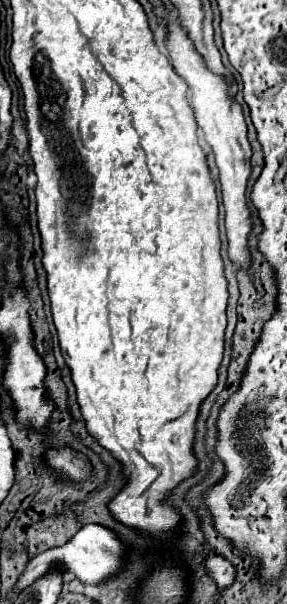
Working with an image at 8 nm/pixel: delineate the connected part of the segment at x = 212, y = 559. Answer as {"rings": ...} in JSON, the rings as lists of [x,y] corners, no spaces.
{"rings":[[[208,556],[206,568],[212,574],[212,578],[216,580],[218,588],[228,588],[236,580],[236,568],[228,560],[224,560],[222,556]]]}

